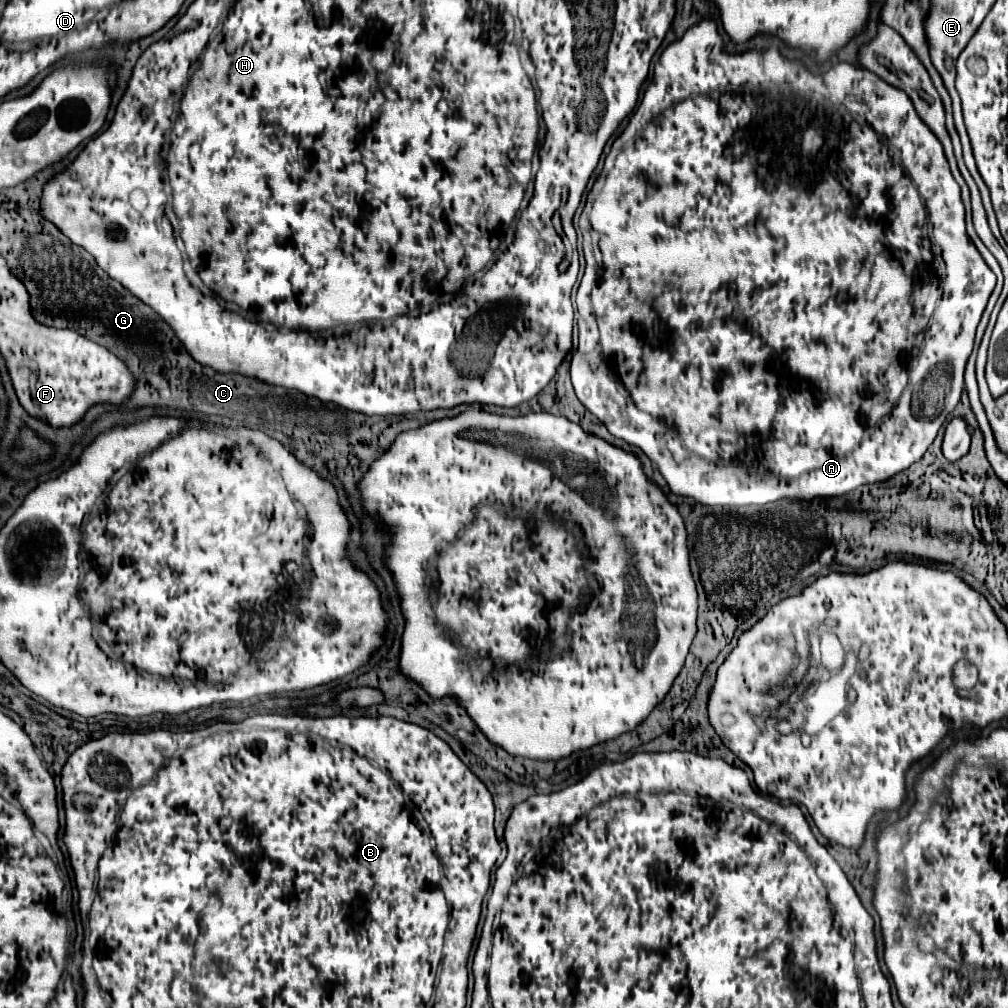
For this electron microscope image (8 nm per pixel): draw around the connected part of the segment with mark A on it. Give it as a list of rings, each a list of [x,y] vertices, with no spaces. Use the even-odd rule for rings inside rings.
[[[702,21],[700,25],[690,27],[680,41],[670,43],[664,49],[664,53],[660,55],[660,59],[658,59],[658,63],[654,67],[652,83],[644,91],[644,97],[642,97],[640,105],[636,107],[630,116],[628,125],[614,141],[605,159],[602,172],[598,175],[594,186],[599,187],[599,192],[594,199],[591,212],[587,216],[589,217],[590,229],[588,231],[591,236],[593,253],[599,266],[598,279],[596,287],[592,288],[589,298],[585,299],[590,308],[586,305],[585,308],[582,307],[584,305],[580,305],[579,302],[577,302],[576,307],[579,314],[578,319],[580,319],[580,315],[584,311],[588,311],[588,313],[592,311],[594,313],[594,317],[596,317],[594,319],[596,333],[580,333],[579,331],[578,347],[572,353],[572,367],[570,367],[572,385],[574,385],[574,391],[576,391],[576,397],[582,401],[582,405],[592,415],[596,415],[614,437],[626,441],[628,445],[638,447],[658,467],[662,477],[668,481],[670,491],[674,491],[678,495],[692,497],[698,503],[718,505],[718,507],[766,505],[766,503],[774,503],[774,501],[782,501],[782,499],[810,501],[810,499],[816,499],[816,497],[842,495],[842,493],[854,491],[854,489],[858,489],[862,485],[872,485],[872,483],[886,481],[894,473],[908,469],[912,463],[916,463],[926,453],[926,449],[932,445],[940,425],[944,423],[946,415],[956,407],[956,403],[960,401],[960,395],[964,391],[964,367],[966,367],[966,361],[968,361],[968,357],[972,353],[976,327],[978,327],[980,317],[982,317],[982,313],[986,309],[988,297],[990,297],[990,293],[992,293],[992,289],[996,285],[996,275],[990,271],[990,267],[986,267],[986,261],[982,259],[982,255],[978,253],[978,249],[974,247],[974,243],[970,241],[970,237],[966,233],[964,205],[962,205],[962,199],[960,199],[960,187],[958,187],[958,183],[954,181],[954,177],[950,173],[948,161],[946,161],[944,151],[942,151],[942,143],[938,143],[936,135],[922,123],[922,119],[918,119],[910,99],[906,99],[906,93],[902,93],[896,87],[890,87],[882,79],[878,79],[878,75],[872,75],[870,71],[858,69],[858,67],[854,67],[850,63],[838,63],[838,65],[834,65],[830,69],[830,73],[824,73],[822,77],[818,77],[818,75],[808,73],[808,69],[804,65],[800,65],[798,61],[788,61],[788,59],[780,57],[780,53],[776,49],[768,49],[766,53],[748,51],[748,53],[742,53],[742,55],[728,55],[728,53],[722,51],[722,39],[718,35],[716,23],[714,21]],[[926,223],[932,223],[930,225],[930,229],[932,229],[930,233],[934,235],[934,243],[938,243],[938,247],[942,247],[942,263],[946,263],[946,283],[942,283],[940,275],[938,277],[934,275],[934,265],[932,265],[934,251],[932,251],[932,243],[930,243],[930,237],[928,237]],[[924,329],[926,329],[926,343],[922,343],[922,353],[920,355],[912,355],[914,347],[918,347],[918,337],[924,337]],[[910,359],[912,359],[912,365],[910,365],[912,381],[910,381],[910,389],[904,389],[906,383],[908,383],[908,363],[910,363]],[[778,479],[784,483],[782,491],[776,491]],[[758,483],[766,483],[766,487],[770,487],[770,483],[774,483],[774,491],[758,491]]]

